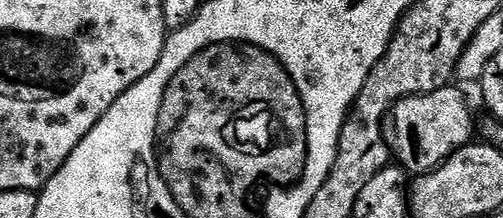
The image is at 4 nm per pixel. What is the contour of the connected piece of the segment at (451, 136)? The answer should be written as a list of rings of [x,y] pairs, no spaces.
[[[449,85],[425,95],[411,95],[398,100],[388,111],[384,118],[384,140],[391,158],[405,172],[424,175],[473,142],[472,111],[467,97],[459,89]]]

